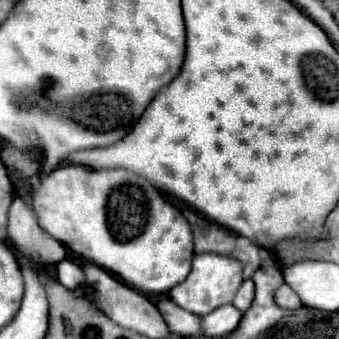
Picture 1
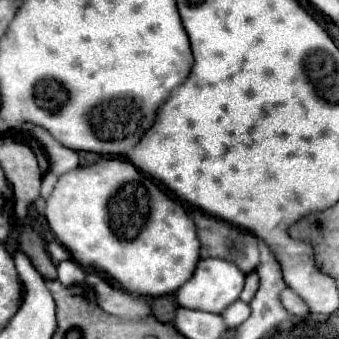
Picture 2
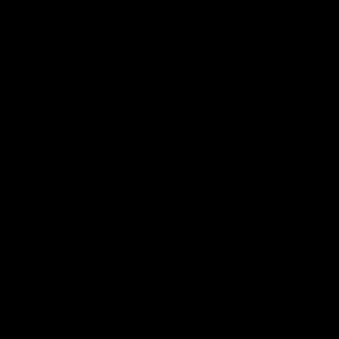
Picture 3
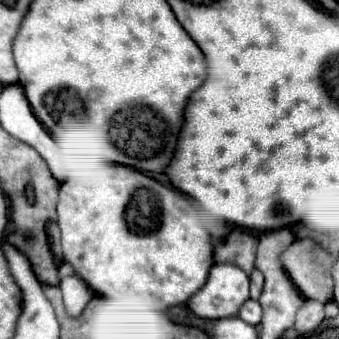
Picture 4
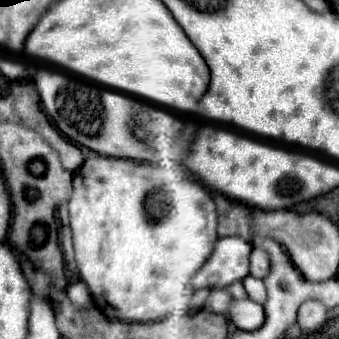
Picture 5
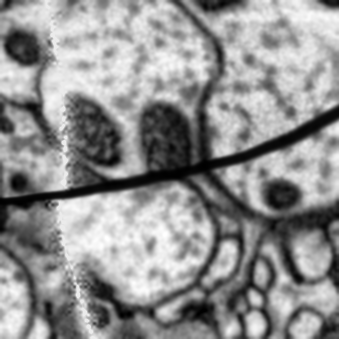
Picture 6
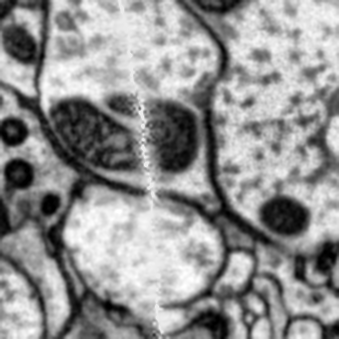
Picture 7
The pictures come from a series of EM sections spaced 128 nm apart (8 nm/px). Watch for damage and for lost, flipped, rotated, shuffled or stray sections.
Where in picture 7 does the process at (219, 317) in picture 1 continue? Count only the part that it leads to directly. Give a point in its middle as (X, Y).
(253, 302)

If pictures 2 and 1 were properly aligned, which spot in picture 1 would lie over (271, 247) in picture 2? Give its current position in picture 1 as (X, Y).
(270, 246)

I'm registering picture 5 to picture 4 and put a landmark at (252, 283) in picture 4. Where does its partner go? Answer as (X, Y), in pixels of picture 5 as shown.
(252, 259)

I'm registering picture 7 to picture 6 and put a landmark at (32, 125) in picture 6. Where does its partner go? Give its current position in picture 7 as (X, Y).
(29, 118)

